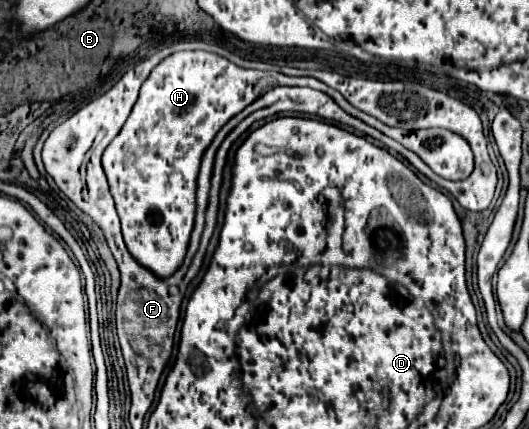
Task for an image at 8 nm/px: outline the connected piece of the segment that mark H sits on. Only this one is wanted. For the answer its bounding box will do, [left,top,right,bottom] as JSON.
[102,50,276,278]

